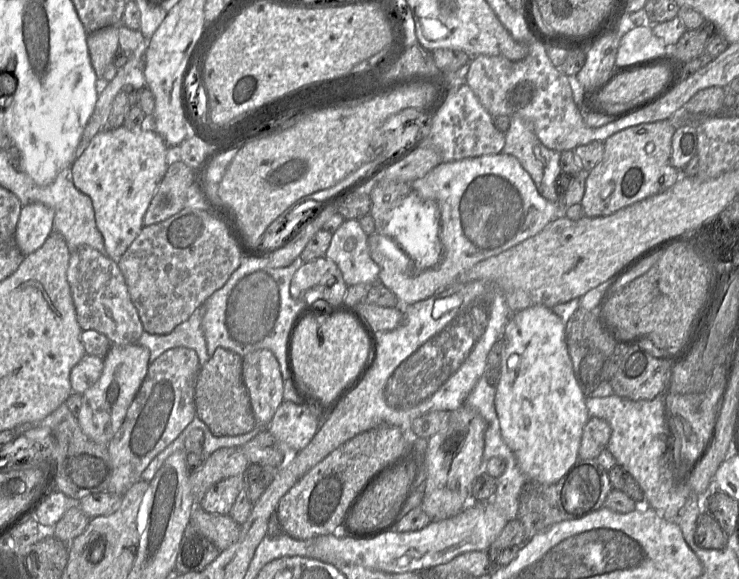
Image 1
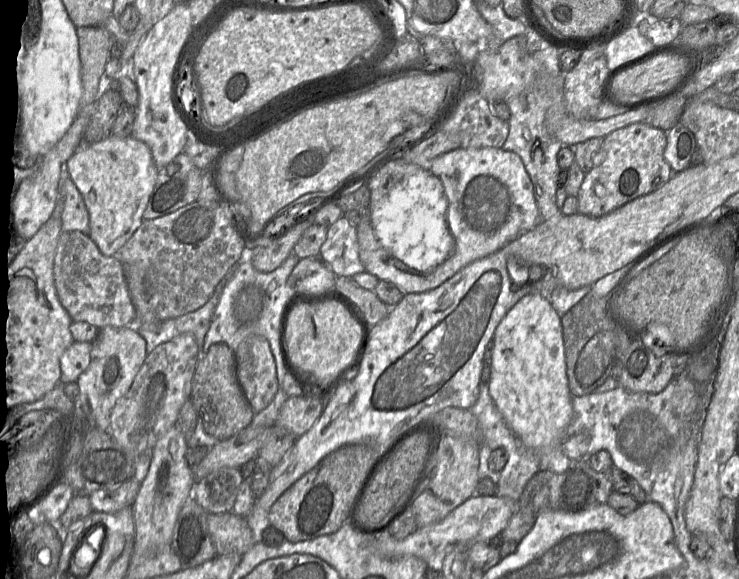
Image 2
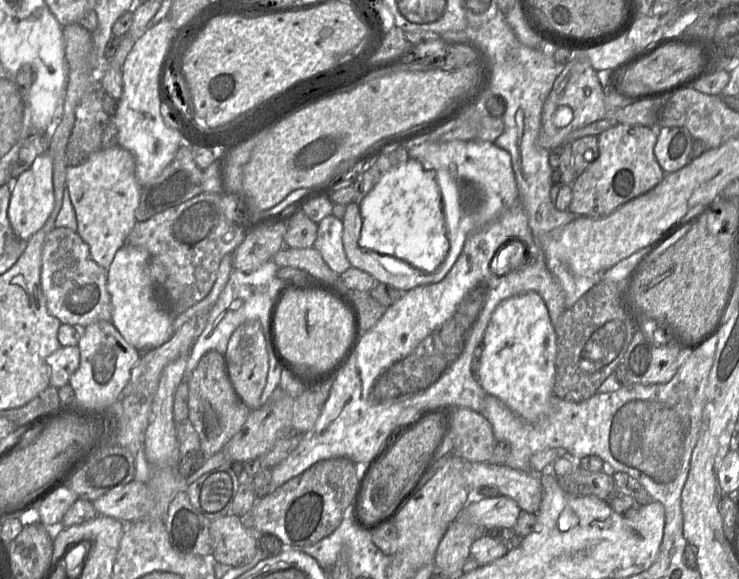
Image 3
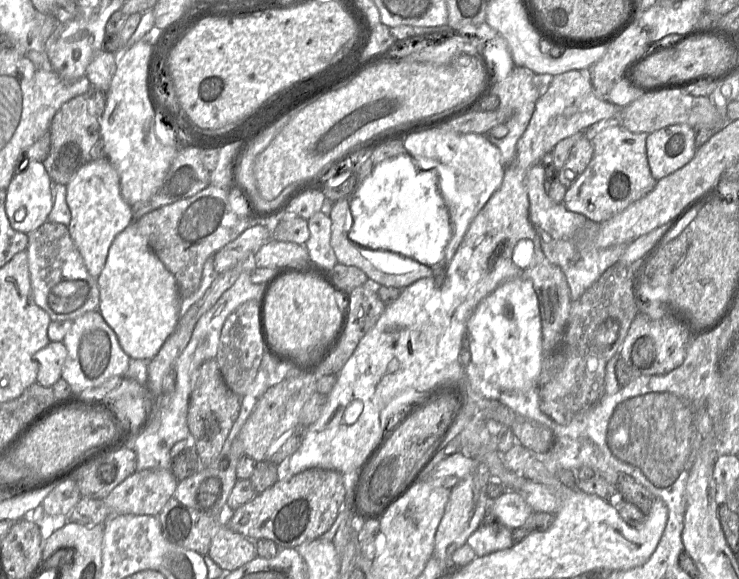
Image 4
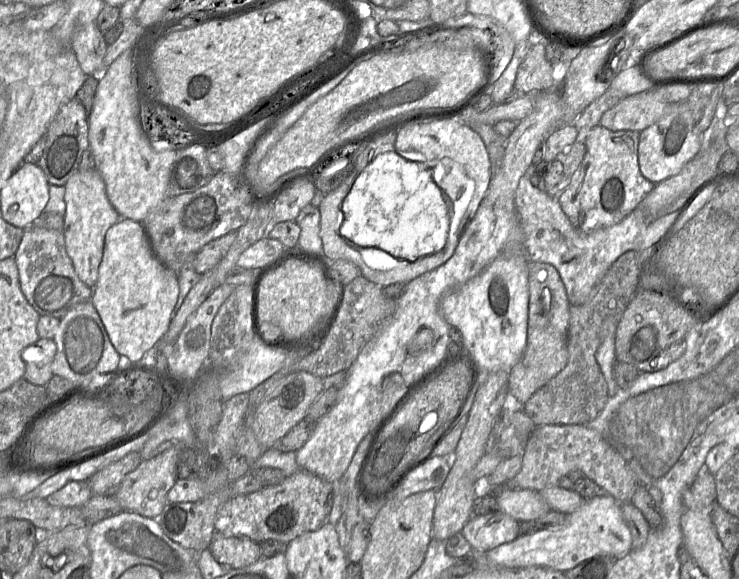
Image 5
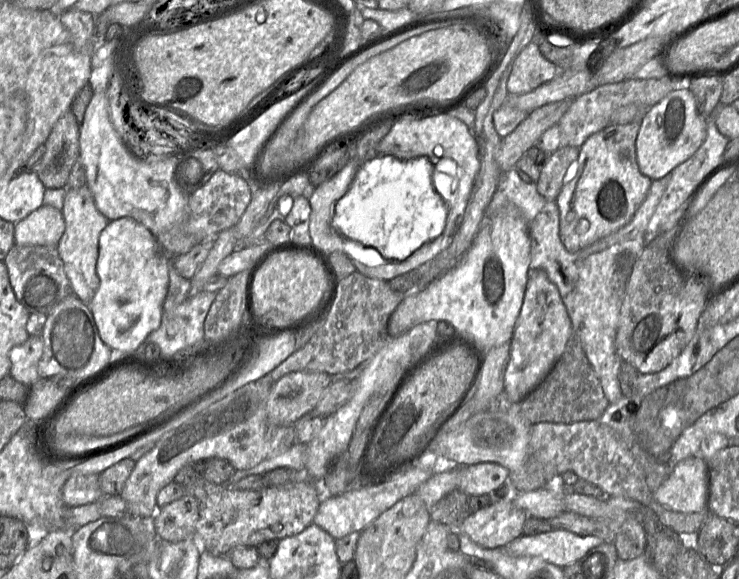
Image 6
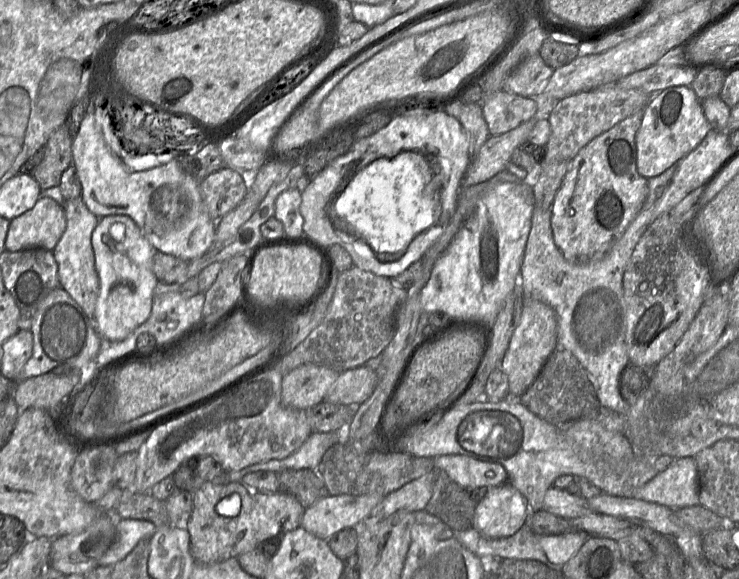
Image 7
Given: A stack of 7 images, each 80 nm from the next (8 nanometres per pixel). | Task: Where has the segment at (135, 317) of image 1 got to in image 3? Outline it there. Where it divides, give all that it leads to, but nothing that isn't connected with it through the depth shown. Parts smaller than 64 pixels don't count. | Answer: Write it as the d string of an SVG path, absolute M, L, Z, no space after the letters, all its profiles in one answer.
M55 227L45 238L42 249L41 288L46 298L49 312L62 324L86 327L98 321L112 318L111 296L107 289L108 269L99 266L91 257L89 246L76 231L65 227Z

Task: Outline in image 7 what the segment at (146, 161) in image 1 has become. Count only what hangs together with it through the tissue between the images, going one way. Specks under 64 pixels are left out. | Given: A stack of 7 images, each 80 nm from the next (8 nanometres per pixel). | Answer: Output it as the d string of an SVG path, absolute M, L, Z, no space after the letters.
M81 197L65 200L63 208L66 216L66 229L52 251L58 264L60 287L80 305L93 323L99 293L99 277L95 269L91 235L99 218L87 208Z

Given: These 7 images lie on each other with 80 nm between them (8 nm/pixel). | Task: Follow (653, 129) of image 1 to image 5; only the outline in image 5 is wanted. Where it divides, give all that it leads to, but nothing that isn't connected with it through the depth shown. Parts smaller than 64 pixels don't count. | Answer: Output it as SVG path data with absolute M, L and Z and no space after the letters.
M597 125L586 133L586 152L580 167L568 186L557 196L561 209L571 224L581 231L594 231L613 226L623 220L654 188L655 184L642 176L638 164L639 131L612 131Z

